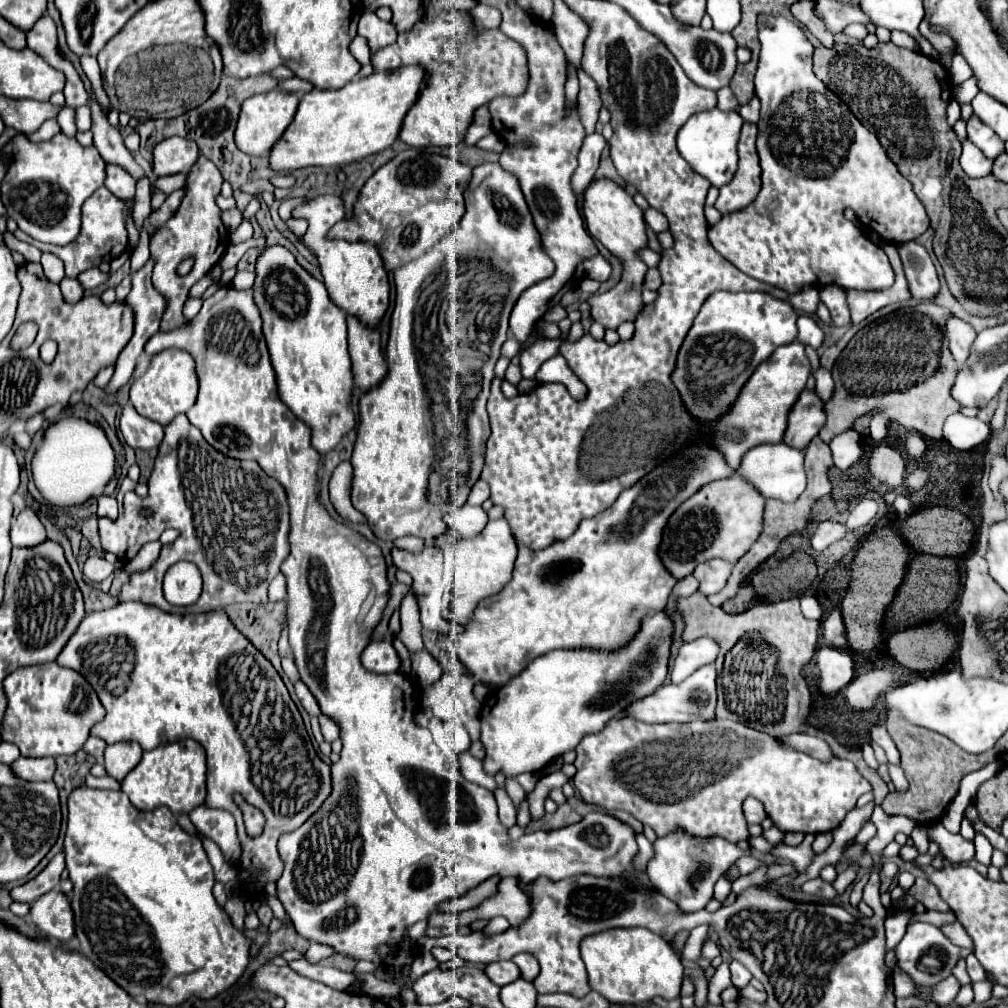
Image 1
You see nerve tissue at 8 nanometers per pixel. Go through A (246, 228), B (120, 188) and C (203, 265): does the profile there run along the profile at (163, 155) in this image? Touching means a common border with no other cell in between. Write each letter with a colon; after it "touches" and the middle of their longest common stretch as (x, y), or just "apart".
A: apart
B: apart
C: touches (193, 164)

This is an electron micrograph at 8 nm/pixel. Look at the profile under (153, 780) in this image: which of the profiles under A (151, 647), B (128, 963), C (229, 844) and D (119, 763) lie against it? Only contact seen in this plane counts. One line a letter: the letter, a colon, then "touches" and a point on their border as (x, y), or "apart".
A: touches (204, 754)
B: touches (146, 810)
C: touches (196, 807)
D: touches (133, 768)

